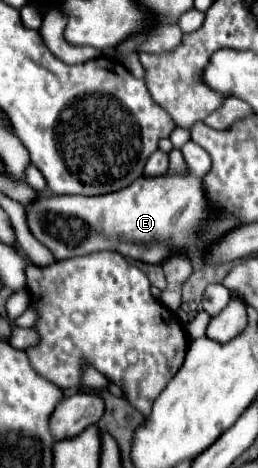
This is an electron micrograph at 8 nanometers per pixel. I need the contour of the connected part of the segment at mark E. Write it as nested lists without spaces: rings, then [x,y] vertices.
[[[186,142],[182,146],[182,156],[186,160],[188,170],[184,174],[162,174],[162,176],[142,176],[132,186],[104,194],[104,196],[42,196],[34,204],[28,206],[28,226],[38,242],[52,250],[56,260],[66,260],[74,256],[86,256],[92,252],[114,250],[126,258],[142,260],[148,264],[162,264],[174,254],[186,254],[192,262],[204,264],[202,258],[206,250],[226,236],[230,230],[240,226],[240,220],[226,210],[214,210],[204,196],[202,178],[208,174],[212,162],[208,152],[196,142]]]

